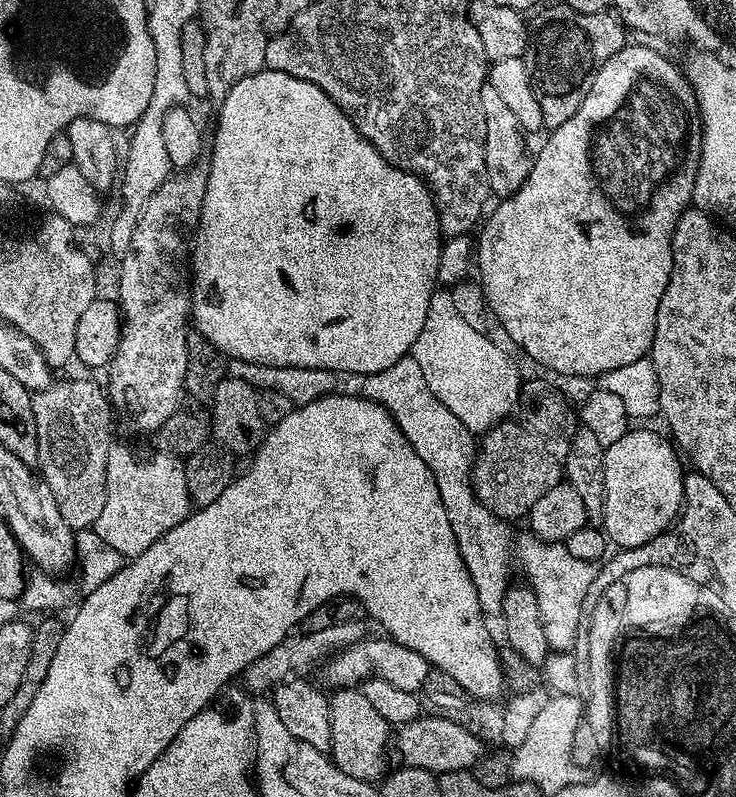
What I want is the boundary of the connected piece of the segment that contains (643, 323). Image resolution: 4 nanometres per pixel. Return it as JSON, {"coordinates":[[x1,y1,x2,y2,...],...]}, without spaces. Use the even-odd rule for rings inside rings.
{"coordinates":[[625,43,622,50,618,50,603,64,600,71,592,78,592,83,588,86,588,93,584,96,584,101,578,106,578,110,574,110,572,118,566,118,566,122,562,122,562,126,551,129,548,141,540,148,540,153,535,153,532,161,532,169,526,178,524,185,519,188,513,196,503,197,499,201,500,205,496,209,487,213,486,219,483,221,484,229,480,232,480,244,475,245,474,260,480,263,480,284,484,287,484,300,488,303,490,311,496,314,496,320,504,327,504,332,533,360,536,364,541,364,544,368,549,368,552,372,557,372,560,376,596,376,603,377,605,372,610,370,618,370,618,366,630,366,630,362,638,362,645,359,651,353,652,343,654,342,654,330,656,329,656,319,658,318,658,302,662,302,662,294,666,290,666,286,672,277,672,235,676,229,676,223,682,213,687,212,692,204,692,191,694,190,694,182,698,174,698,166,700,165,700,138,702,135,702,125,700,122,700,107,696,101,696,92,692,88,692,83,688,81,687,75,672,60,667,60,660,52,655,52,652,48,647,48,644,44]]}

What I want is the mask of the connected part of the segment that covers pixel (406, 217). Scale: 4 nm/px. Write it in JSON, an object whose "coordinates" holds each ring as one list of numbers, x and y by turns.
{"coordinates":[[267,70,254,74,250,78,242,78,242,82,238,82,238,86,234,86,234,90,230,90,230,94,226,94,226,98,219,101,218,108,220,108,220,117,216,120,216,137,212,140,212,156,210,155,208,165,206,198,202,202,200,224,195,230,194,247,190,252,190,311,196,331,201,332,215,346,216,351,225,357,233,360,245,360,246,362,258,362,262,366,325,368,337,374,353,372,357,378,386,370,386,366,394,366,394,362,398,362,403,356,411,353,418,334,422,334,422,326,426,326,426,310,430,310,430,298,438,288,436,275,438,274,438,258,440,257,442,243,440,213,436,210,436,199,432,196,432,191,429,190,427,183,414,173,407,172,390,162,386,162,386,158,382,158,382,154,378,154,375,146,369,140,360,136,360,131,354,126,354,122,342,109,321,88,306,82,302,78,294,78,290,74]]}

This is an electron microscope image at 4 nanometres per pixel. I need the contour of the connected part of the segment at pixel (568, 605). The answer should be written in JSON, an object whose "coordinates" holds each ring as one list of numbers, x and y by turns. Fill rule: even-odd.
{"coordinates":[[527,538,520,544,520,564,524,567,527,587,534,590,538,598,538,610,542,610,542,622,546,630,548,647,553,653,571,653,574,638,578,638,578,618,582,614,582,598,586,598,586,590,590,590,590,582,594,582,597,565,591,560,574,558,570,550,564,548,563,543,549,544,546,540]]}

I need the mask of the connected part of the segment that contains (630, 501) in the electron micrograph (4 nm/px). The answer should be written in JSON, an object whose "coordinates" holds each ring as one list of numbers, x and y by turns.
{"coordinates":[[636,426,604,449,602,531,611,543,616,543,617,549,648,544,650,538,658,538,658,534,673,527,682,511,686,472,680,469,681,457,673,441,664,436,651,432,648,426]]}

